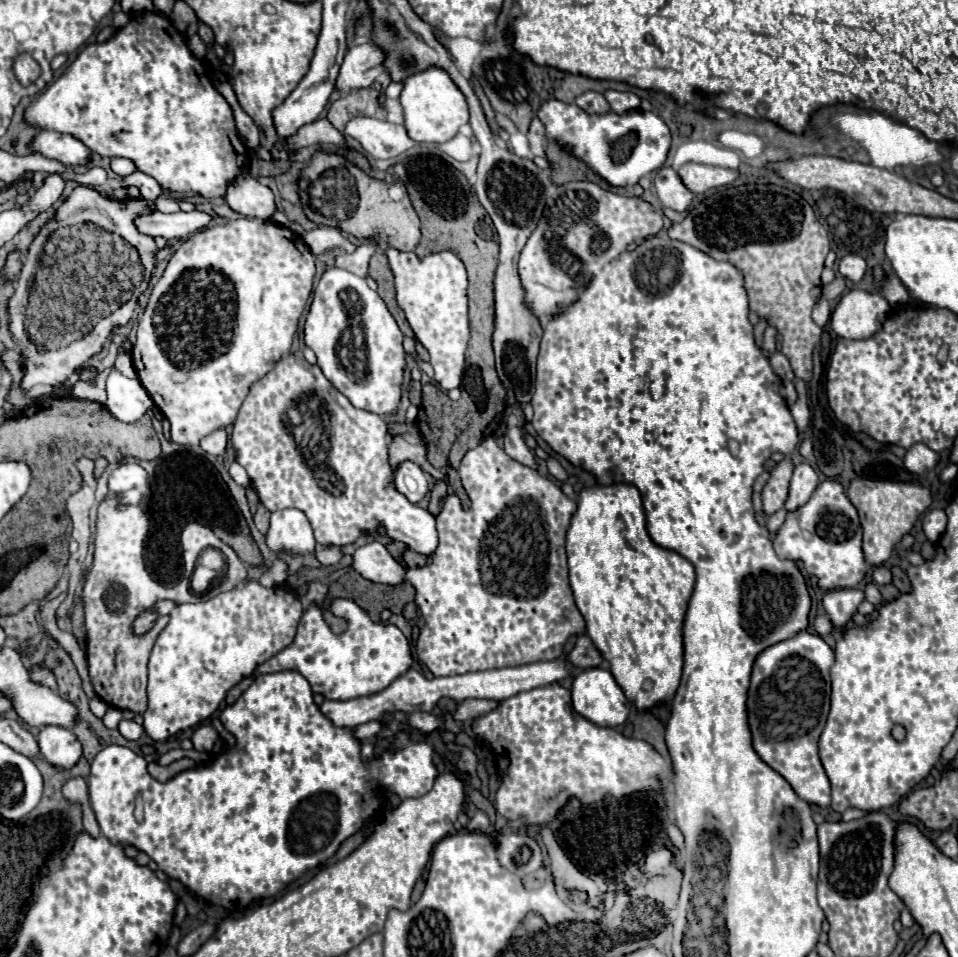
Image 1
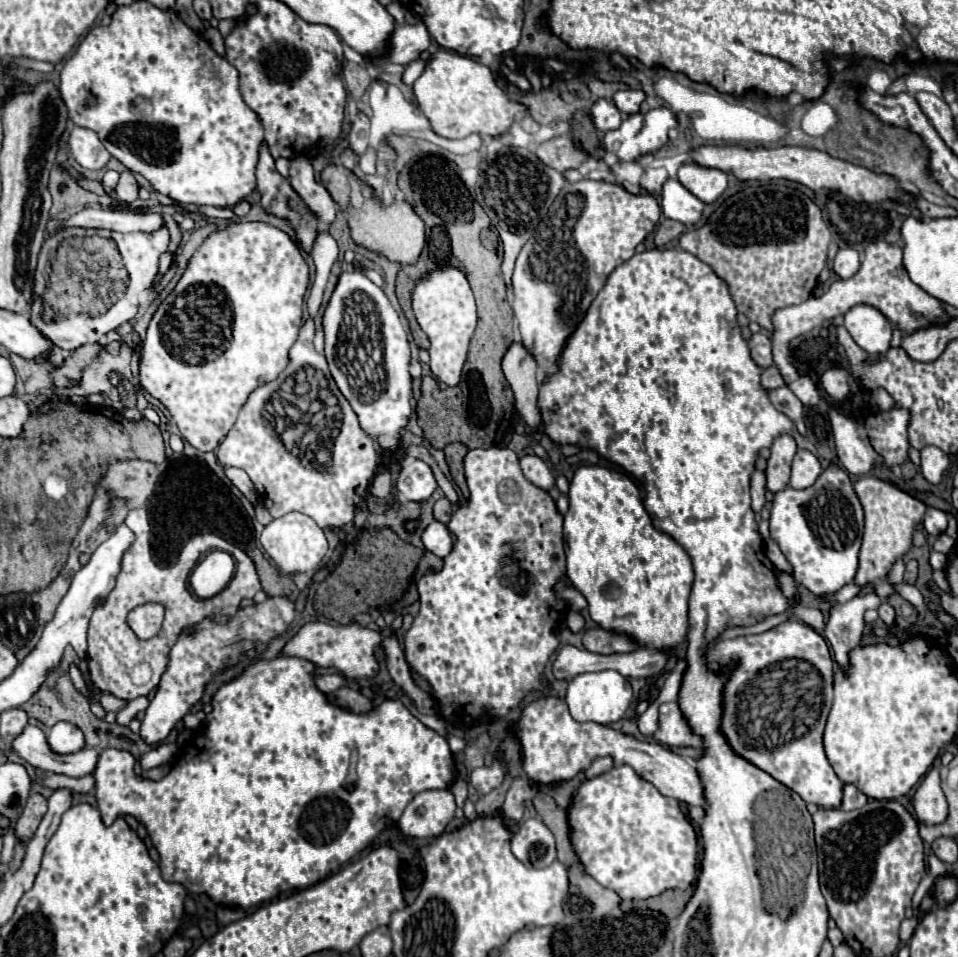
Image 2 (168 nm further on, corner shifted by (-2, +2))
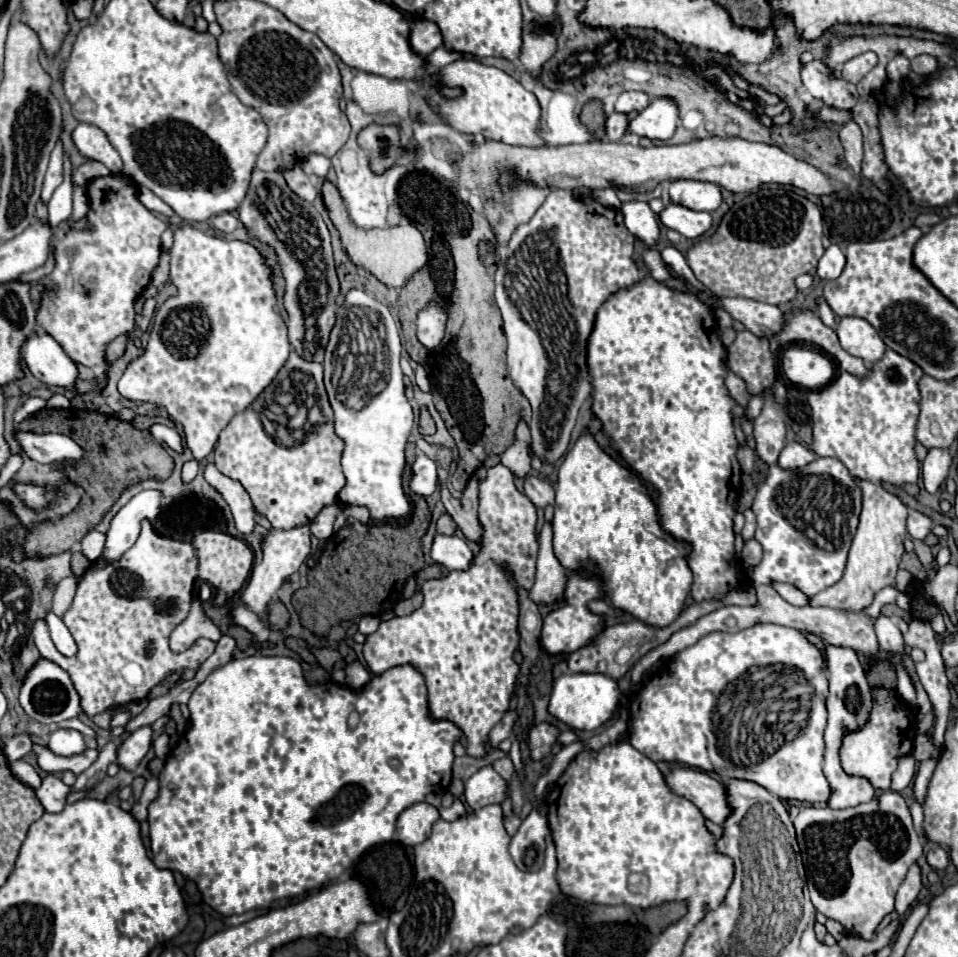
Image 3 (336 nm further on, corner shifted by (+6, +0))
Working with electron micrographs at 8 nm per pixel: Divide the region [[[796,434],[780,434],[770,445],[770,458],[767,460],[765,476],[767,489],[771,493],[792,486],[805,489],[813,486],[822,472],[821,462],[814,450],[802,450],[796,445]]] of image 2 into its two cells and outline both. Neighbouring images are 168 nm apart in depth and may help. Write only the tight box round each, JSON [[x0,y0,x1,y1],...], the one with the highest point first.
[[765,434,799,493],[789,447,822,489]]

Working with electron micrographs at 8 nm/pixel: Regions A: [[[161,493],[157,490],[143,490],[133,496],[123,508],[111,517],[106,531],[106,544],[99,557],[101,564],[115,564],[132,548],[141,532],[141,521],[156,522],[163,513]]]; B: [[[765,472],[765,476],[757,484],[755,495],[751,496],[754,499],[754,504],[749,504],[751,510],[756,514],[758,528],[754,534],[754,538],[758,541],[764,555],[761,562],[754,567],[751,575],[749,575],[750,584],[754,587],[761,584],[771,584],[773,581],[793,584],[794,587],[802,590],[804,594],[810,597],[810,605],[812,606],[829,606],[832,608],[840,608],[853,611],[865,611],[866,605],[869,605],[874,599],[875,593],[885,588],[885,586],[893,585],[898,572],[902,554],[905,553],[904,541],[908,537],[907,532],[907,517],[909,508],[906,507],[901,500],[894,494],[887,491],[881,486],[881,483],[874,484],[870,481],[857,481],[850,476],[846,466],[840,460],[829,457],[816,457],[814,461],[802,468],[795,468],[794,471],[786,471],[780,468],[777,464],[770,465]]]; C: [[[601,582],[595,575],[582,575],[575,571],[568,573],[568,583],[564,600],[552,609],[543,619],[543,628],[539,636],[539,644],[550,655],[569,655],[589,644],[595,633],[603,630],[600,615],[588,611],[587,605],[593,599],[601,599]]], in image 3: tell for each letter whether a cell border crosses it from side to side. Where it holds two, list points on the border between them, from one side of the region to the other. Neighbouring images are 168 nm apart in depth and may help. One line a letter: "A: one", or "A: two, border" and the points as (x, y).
A: one
B: two, border (859, 481), (861, 505), (858, 523), (846, 556), (843, 574), (832, 585), (810, 597)
C: one

